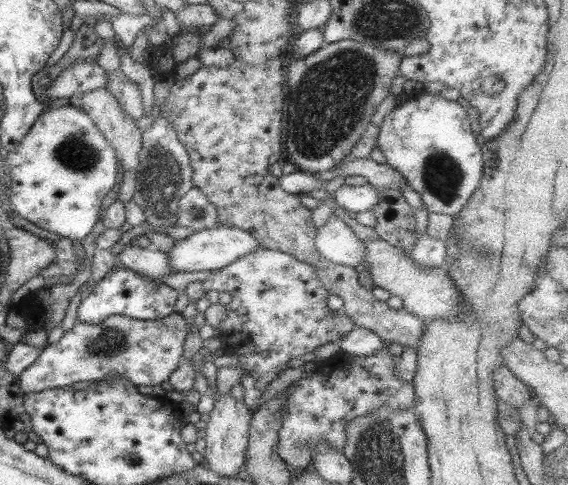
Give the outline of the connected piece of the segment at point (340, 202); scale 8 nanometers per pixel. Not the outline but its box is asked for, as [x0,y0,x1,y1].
[334,183,379,212]

